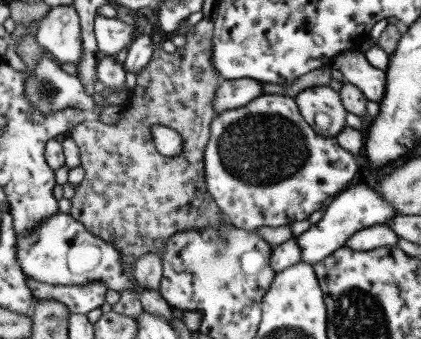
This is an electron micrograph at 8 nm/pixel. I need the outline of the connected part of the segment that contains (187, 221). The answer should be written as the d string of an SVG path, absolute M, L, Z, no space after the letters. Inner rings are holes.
M203 18L186 29L185 44L172 53L153 49L150 60L135 74L134 88L120 100L120 119L115 124L86 121L70 129L70 138L78 147L82 180L73 185L68 214L74 217L90 234L113 244L121 254L137 259L143 254L161 254L169 236L187 228L215 226L226 217L207 191L204 180L204 147L209 139L209 124L215 117L214 91L220 78L211 63L213 24ZM162 125L175 130L182 139L180 154L158 154L151 139L151 126Z

